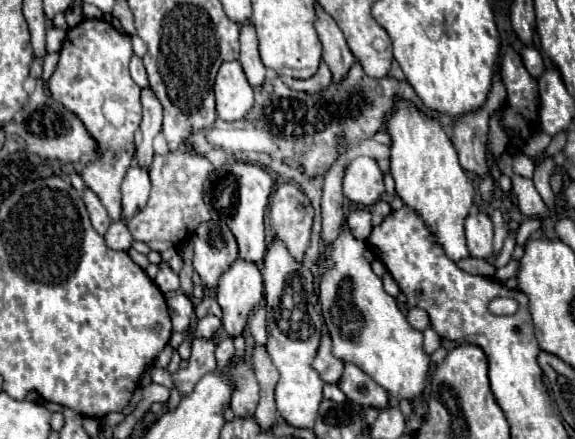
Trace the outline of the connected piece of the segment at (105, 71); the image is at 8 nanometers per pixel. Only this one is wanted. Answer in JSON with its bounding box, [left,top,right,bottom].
[48,18,142,222]

